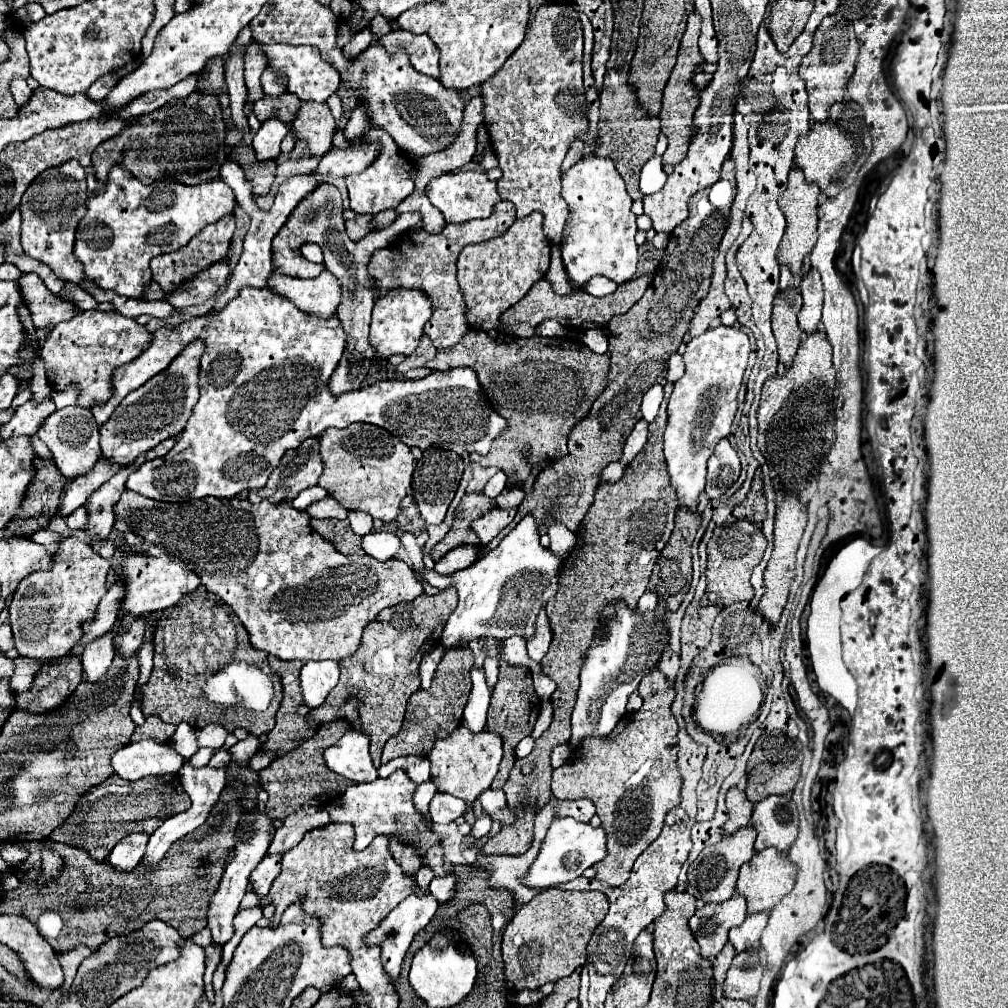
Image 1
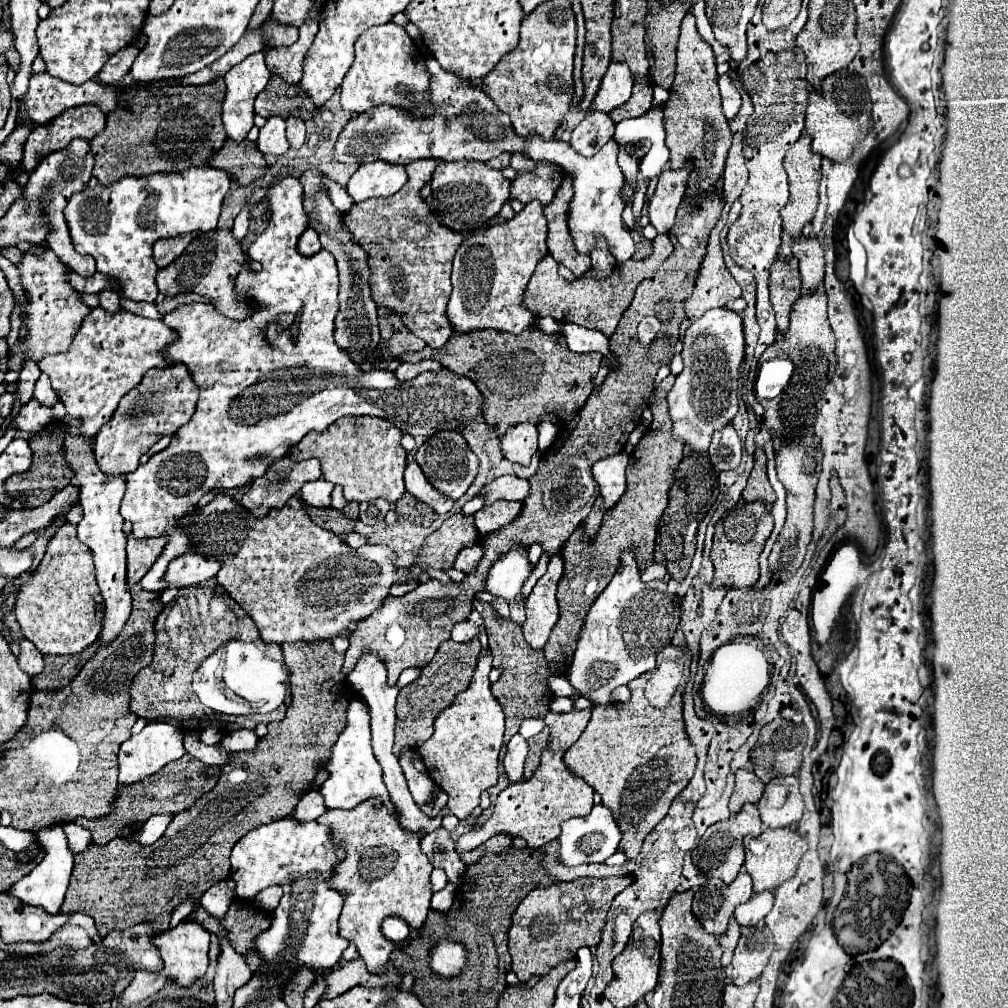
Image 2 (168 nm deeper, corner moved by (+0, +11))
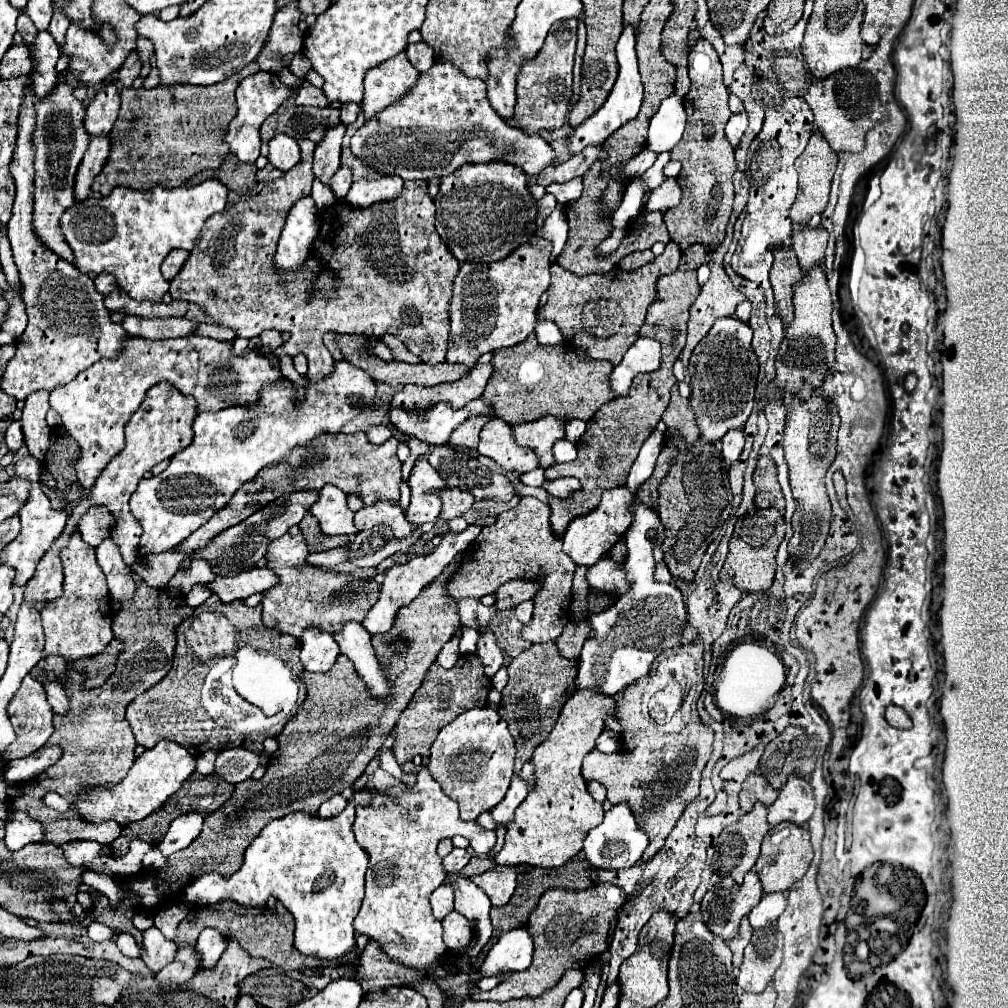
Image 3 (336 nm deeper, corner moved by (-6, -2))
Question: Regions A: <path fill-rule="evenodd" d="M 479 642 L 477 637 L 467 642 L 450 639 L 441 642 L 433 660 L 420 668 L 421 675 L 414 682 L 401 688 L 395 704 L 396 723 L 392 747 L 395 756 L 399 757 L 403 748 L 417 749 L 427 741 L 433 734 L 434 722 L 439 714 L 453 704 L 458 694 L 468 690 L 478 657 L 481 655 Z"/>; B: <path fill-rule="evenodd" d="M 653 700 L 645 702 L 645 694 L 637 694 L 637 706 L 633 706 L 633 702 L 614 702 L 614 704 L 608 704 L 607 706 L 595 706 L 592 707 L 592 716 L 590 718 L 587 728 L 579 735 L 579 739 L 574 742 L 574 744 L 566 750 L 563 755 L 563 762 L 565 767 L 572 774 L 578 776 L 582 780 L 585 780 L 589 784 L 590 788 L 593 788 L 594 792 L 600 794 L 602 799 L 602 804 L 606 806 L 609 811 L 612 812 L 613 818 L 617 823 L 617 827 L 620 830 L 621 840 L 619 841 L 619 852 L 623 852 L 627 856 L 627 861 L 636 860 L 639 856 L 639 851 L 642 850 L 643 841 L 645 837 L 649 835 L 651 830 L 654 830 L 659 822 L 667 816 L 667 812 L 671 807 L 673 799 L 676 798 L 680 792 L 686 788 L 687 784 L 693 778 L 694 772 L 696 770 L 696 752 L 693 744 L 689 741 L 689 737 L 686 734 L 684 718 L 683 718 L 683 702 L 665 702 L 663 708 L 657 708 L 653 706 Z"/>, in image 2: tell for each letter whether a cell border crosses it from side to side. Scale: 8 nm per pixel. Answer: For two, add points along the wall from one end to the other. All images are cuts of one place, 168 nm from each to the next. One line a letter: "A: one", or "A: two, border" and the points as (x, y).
A: one
B: one

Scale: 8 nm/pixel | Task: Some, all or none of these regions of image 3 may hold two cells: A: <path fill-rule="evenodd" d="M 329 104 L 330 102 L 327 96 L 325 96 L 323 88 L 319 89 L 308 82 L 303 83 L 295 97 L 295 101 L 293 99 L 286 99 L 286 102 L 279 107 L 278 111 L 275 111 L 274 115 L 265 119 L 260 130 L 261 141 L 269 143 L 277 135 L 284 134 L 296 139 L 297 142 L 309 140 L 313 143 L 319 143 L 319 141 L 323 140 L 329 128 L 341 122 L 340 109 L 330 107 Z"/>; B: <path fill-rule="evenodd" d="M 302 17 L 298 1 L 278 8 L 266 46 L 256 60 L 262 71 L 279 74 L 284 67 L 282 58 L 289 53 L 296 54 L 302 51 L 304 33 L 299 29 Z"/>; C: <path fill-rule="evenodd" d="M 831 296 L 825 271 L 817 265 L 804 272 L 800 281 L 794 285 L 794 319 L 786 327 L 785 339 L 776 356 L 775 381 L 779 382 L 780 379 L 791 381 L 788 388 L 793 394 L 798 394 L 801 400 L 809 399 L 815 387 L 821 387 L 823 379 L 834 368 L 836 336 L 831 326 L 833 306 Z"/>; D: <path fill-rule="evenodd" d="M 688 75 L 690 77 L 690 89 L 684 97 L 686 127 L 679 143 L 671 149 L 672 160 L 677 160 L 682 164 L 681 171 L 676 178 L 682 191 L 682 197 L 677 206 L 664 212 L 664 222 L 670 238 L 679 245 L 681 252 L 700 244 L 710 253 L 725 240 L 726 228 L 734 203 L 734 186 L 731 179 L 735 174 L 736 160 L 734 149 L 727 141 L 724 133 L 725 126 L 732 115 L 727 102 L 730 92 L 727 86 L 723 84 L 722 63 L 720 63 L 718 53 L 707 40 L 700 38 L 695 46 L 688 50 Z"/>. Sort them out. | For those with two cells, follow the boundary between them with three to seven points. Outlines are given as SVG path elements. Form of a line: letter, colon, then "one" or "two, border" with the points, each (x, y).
A: two, border (294, 103), (312, 106), (329, 107)
B: one
C: one
D: one

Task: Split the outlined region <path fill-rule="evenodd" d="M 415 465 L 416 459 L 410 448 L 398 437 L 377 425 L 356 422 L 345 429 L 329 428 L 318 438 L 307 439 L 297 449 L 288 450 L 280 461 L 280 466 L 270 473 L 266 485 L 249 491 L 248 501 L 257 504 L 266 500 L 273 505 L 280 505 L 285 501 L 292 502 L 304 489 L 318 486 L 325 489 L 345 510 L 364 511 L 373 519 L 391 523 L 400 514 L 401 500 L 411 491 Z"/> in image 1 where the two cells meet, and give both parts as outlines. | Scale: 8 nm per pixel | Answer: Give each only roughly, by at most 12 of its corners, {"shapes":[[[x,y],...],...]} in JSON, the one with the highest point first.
{"shapes":[[[370,423],[319,439],[318,487],[391,523],[416,459]],[[317,437],[288,450],[248,501],[292,502],[323,473]]]}

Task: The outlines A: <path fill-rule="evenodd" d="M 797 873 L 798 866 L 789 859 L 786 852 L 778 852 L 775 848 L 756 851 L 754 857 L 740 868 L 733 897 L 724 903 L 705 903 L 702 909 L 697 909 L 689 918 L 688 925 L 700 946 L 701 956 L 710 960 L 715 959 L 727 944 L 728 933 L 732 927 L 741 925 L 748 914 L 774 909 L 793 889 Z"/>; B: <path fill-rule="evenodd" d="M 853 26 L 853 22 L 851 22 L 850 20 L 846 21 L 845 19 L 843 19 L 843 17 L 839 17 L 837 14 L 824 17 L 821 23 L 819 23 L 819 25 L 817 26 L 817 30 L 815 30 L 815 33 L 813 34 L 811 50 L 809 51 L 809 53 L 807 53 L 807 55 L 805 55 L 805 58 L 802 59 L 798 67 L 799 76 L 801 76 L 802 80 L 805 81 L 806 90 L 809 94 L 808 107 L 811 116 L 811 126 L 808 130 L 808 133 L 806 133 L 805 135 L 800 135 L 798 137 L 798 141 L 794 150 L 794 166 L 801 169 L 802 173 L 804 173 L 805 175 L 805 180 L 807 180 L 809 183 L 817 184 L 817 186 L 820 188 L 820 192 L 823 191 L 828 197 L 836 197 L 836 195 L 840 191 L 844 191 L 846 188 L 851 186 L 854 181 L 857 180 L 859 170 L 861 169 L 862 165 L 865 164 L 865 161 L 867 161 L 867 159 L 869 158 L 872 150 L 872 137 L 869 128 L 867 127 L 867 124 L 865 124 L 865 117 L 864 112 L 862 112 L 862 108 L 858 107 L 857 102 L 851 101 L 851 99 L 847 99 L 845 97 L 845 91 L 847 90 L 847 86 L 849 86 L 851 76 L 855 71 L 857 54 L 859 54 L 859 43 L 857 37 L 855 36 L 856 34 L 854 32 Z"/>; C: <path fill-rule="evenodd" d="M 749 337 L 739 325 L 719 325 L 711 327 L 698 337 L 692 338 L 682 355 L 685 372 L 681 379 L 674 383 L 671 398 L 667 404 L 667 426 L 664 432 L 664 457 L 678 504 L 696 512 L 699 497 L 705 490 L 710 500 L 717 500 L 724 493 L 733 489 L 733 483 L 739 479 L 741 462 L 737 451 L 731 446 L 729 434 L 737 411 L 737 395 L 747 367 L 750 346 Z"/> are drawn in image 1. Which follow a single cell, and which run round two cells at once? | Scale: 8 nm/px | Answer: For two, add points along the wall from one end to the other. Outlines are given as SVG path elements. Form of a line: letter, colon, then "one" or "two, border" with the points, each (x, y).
A: two, border (735, 892), (745, 899), (746, 911), (748, 913)
B: two, border (844, 96), (828, 109), (828, 116), (823, 121), (811, 121)
C: two, border (725, 438), (714, 447), (707, 459), (704, 489)

